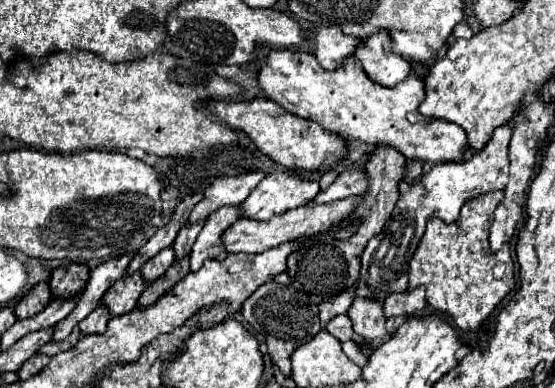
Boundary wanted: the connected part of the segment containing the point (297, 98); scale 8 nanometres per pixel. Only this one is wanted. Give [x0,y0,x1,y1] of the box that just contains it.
[258,48,468,164]

